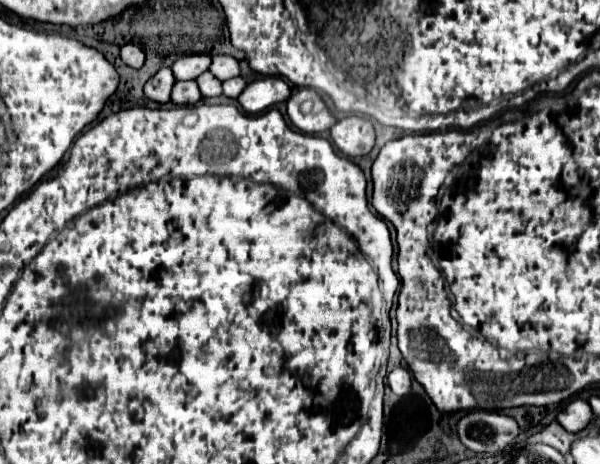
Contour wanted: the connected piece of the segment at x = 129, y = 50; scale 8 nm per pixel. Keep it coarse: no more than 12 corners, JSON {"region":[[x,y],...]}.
{"region":[[136,44],[120,48],[122,62],[142,68],[146,54]]}

